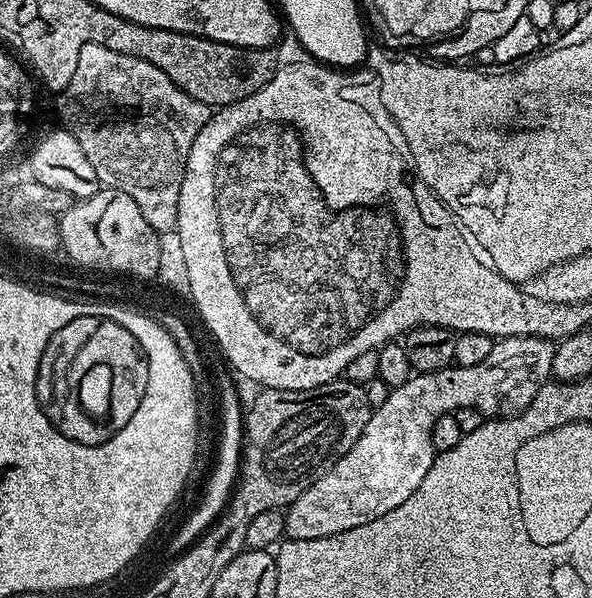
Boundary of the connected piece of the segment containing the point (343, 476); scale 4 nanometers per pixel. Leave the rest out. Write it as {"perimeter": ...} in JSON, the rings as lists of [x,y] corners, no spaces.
{"perimeter":[[[533,335],[500,337],[495,341],[493,351],[489,351],[488,357],[482,363],[475,364],[474,367],[461,367],[460,365],[452,364],[448,368],[433,370],[431,373],[416,372],[401,386],[392,388],[389,399],[385,399],[385,404],[382,407],[372,409],[369,423],[365,423],[365,431],[361,431],[357,443],[353,443],[349,447],[349,451],[345,451],[345,455],[341,455],[341,459],[337,459],[337,463],[333,467],[329,467],[329,471],[325,471],[325,475],[321,475],[321,479],[317,479],[317,483],[313,483],[305,491],[301,491],[299,498],[287,506],[283,518],[286,536],[292,541],[297,539],[325,539],[329,535],[337,535],[341,531],[361,527],[361,523],[373,523],[373,519],[381,519],[381,515],[386,515],[388,511],[393,511],[393,507],[401,507],[401,503],[405,503],[405,499],[409,499],[409,495],[413,495],[413,491],[417,491],[417,487],[421,487],[421,479],[425,479],[425,475],[435,458],[437,450],[433,447],[433,423],[437,423],[437,419],[441,419],[445,415],[455,413],[461,407],[473,407],[477,411],[481,411],[484,418],[487,419],[516,417],[518,413],[525,411],[525,407],[529,407],[529,403],[533,403],[537,391],[541,391],[541,387],[552,380],[551,368],[553,367],[555,346],[556,342],[546,337],[534,337]]]}

